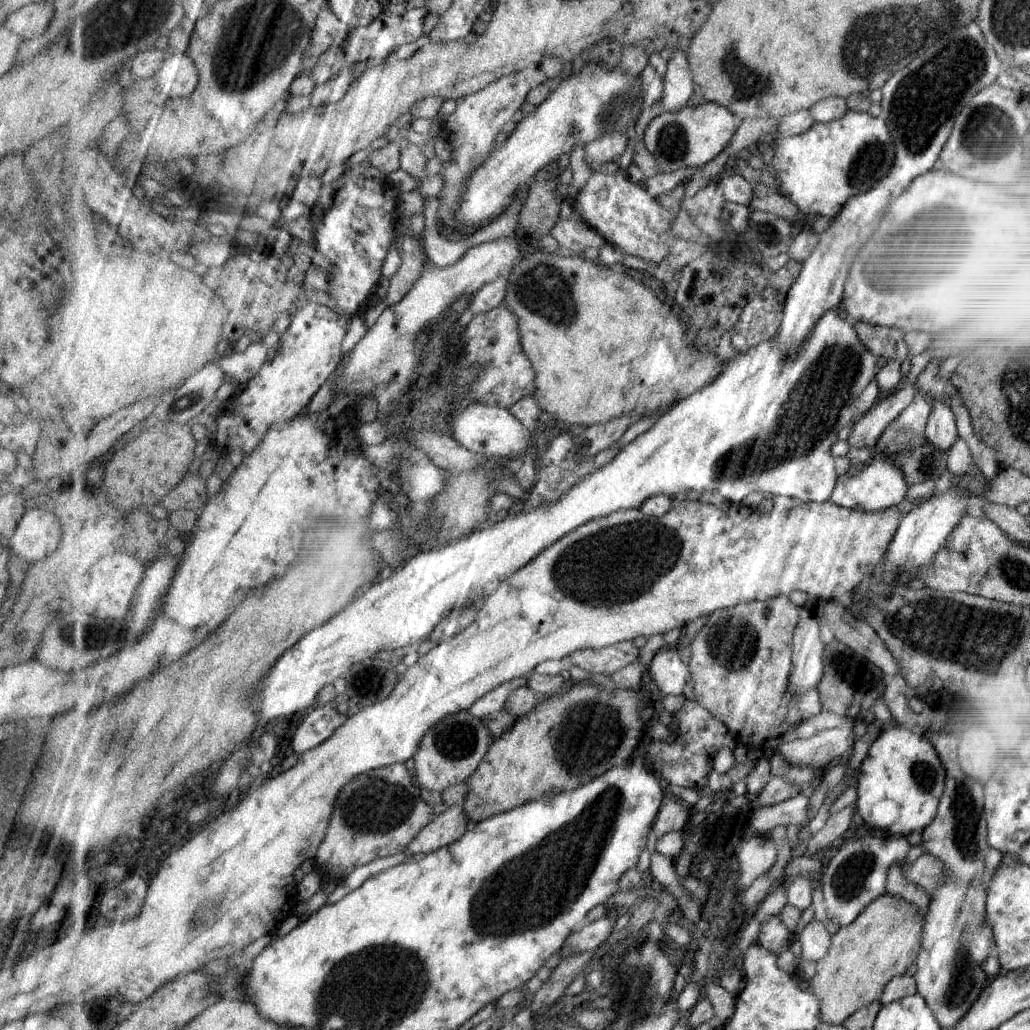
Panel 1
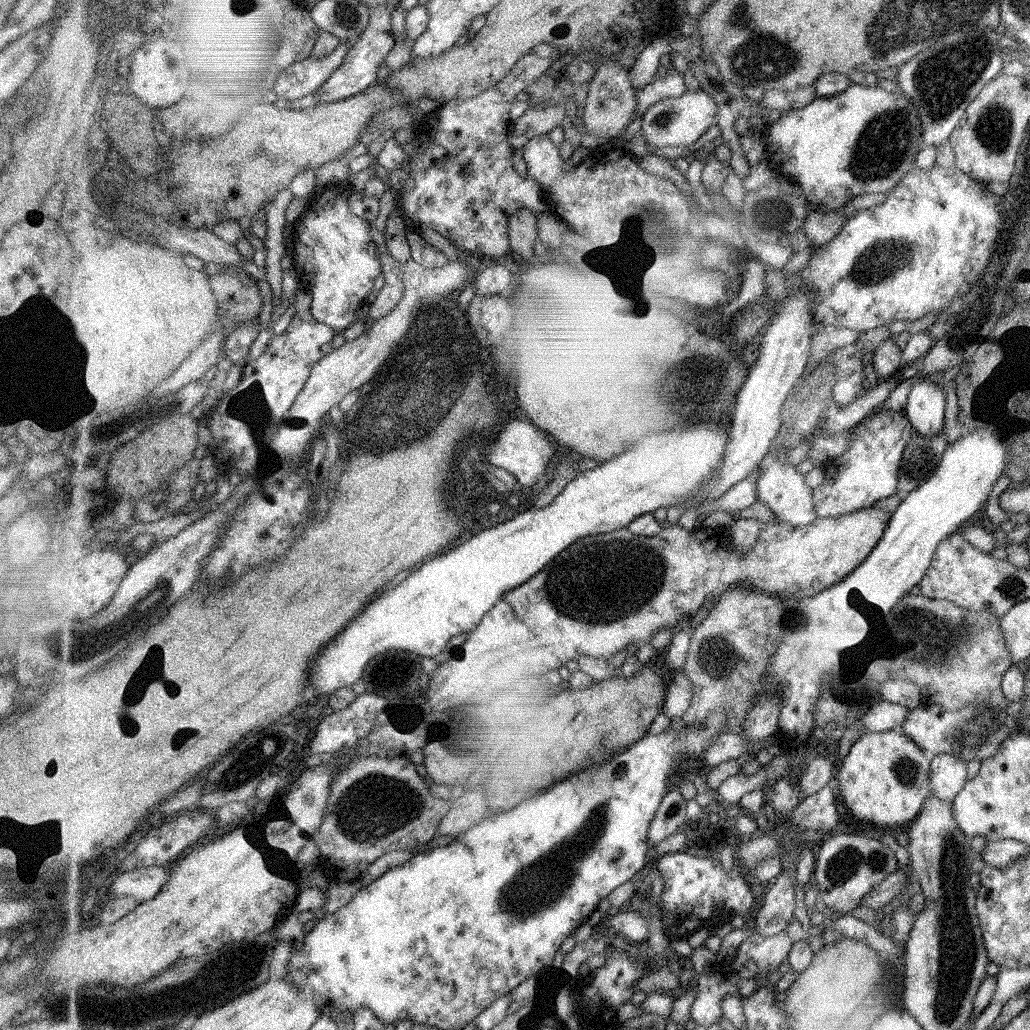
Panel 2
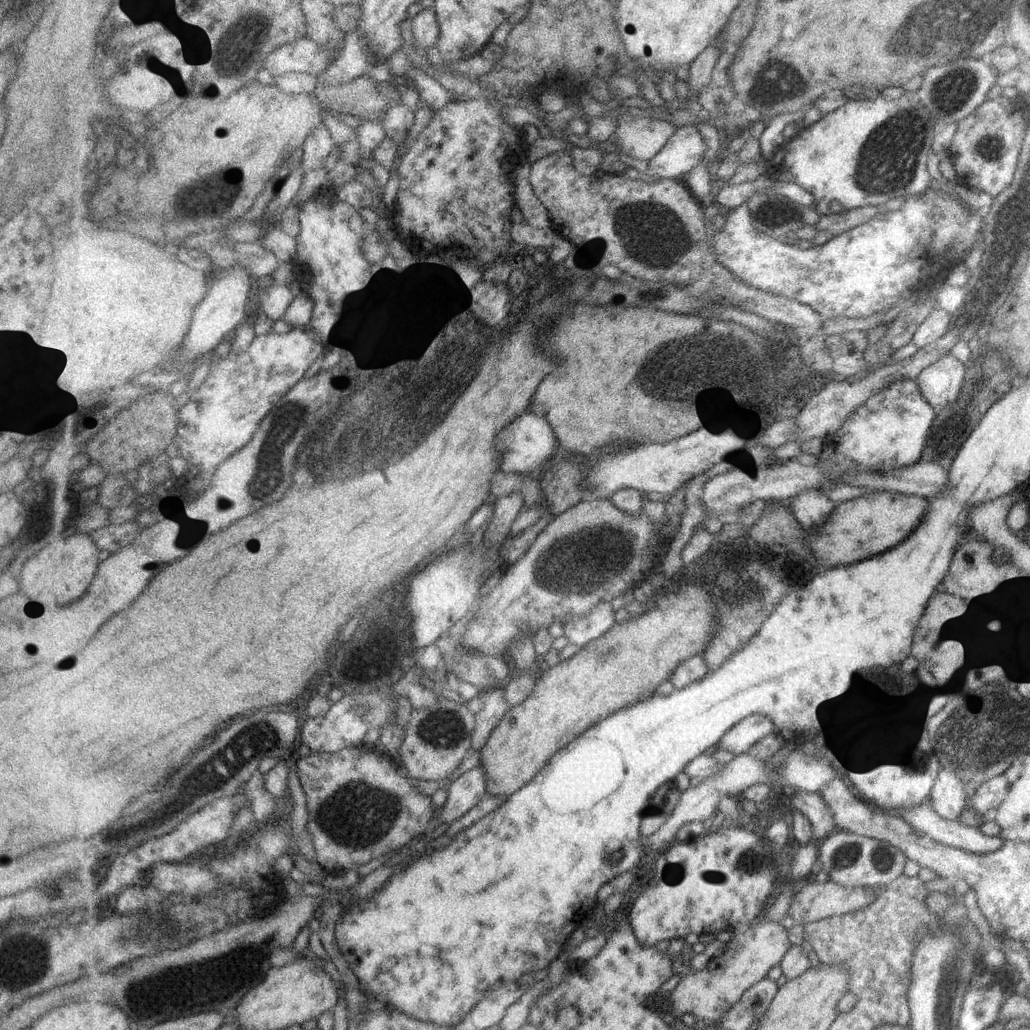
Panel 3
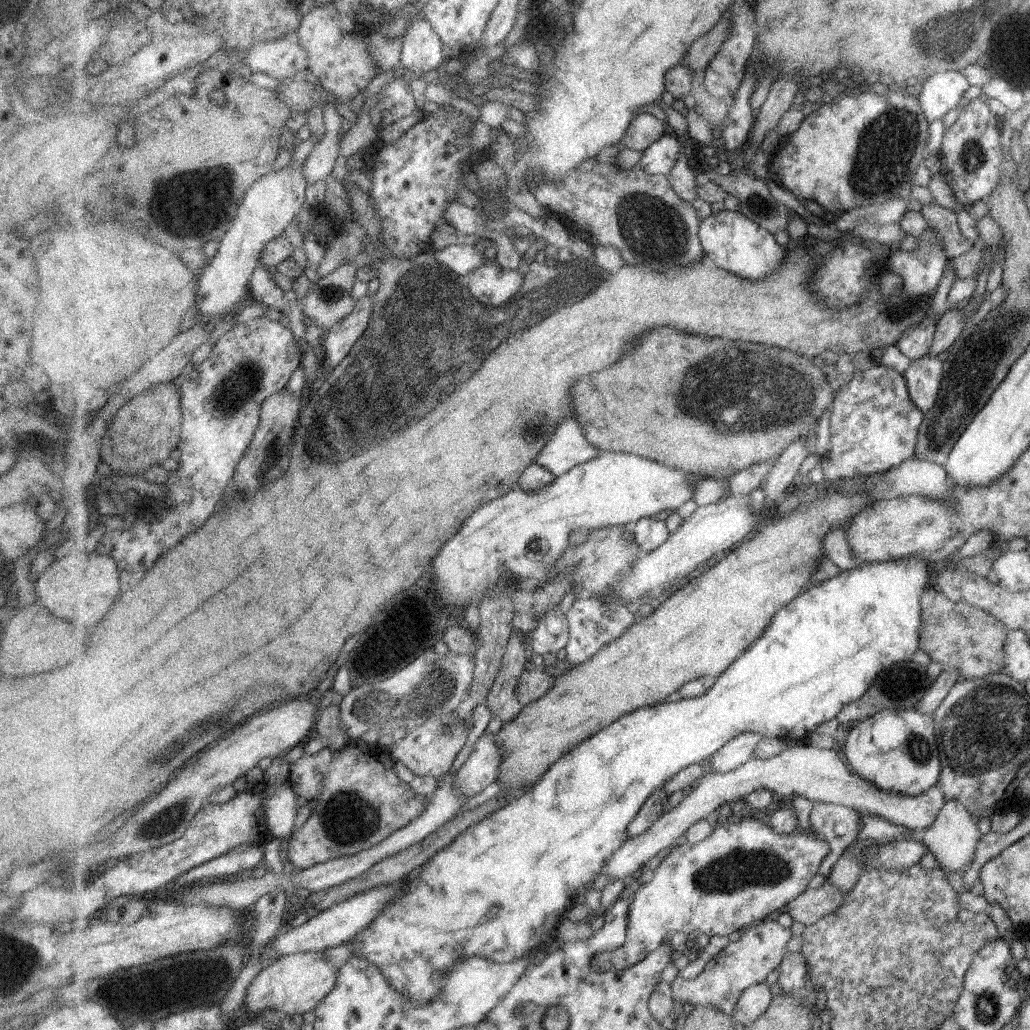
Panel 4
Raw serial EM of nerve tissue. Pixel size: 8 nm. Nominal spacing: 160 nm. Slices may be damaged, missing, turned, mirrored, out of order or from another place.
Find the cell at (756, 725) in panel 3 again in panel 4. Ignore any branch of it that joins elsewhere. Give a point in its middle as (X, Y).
(741, 750)

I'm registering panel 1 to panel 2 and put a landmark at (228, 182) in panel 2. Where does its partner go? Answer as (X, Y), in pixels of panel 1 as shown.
(230, 177)

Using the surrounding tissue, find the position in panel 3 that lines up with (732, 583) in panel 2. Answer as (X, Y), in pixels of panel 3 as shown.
(733, 554)

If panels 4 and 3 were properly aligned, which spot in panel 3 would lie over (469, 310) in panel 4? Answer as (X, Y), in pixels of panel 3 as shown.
(462, 320)

